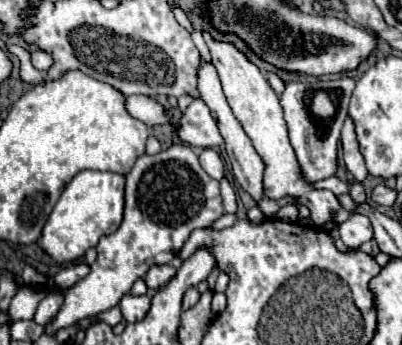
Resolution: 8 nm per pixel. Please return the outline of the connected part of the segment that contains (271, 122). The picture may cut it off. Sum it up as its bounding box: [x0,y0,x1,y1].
[204,34,340,226]

